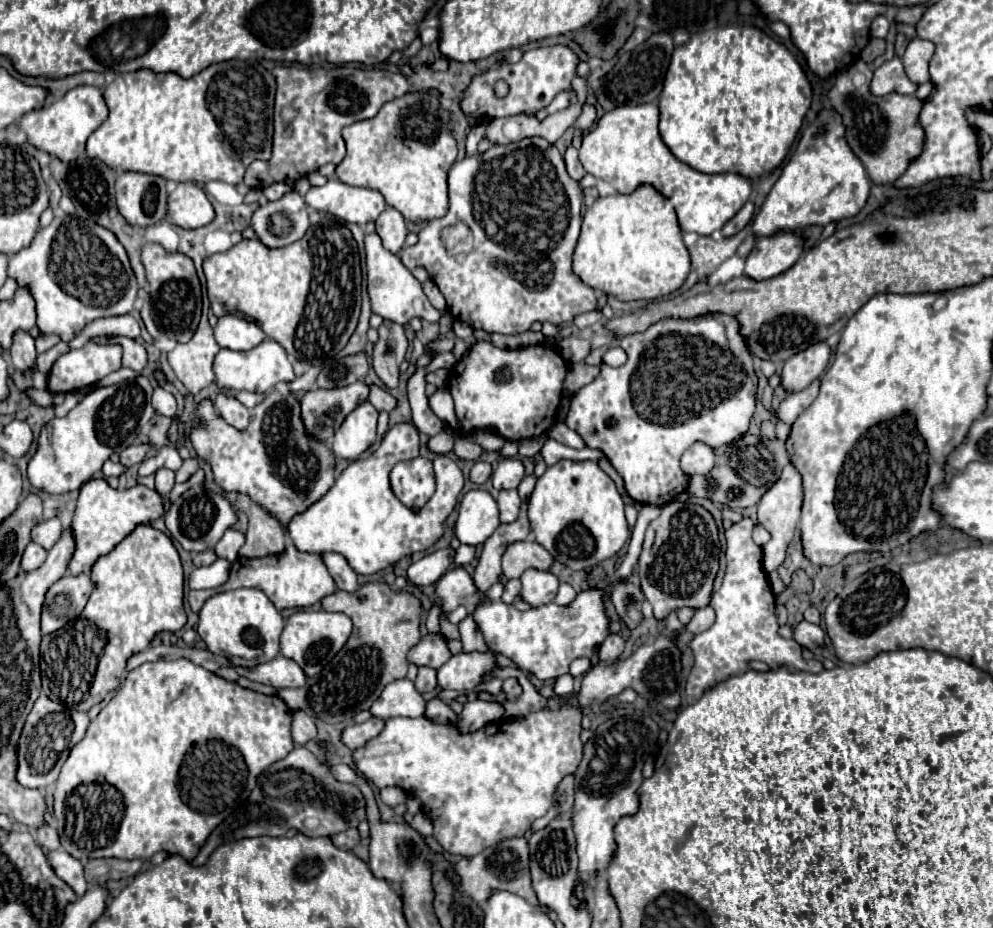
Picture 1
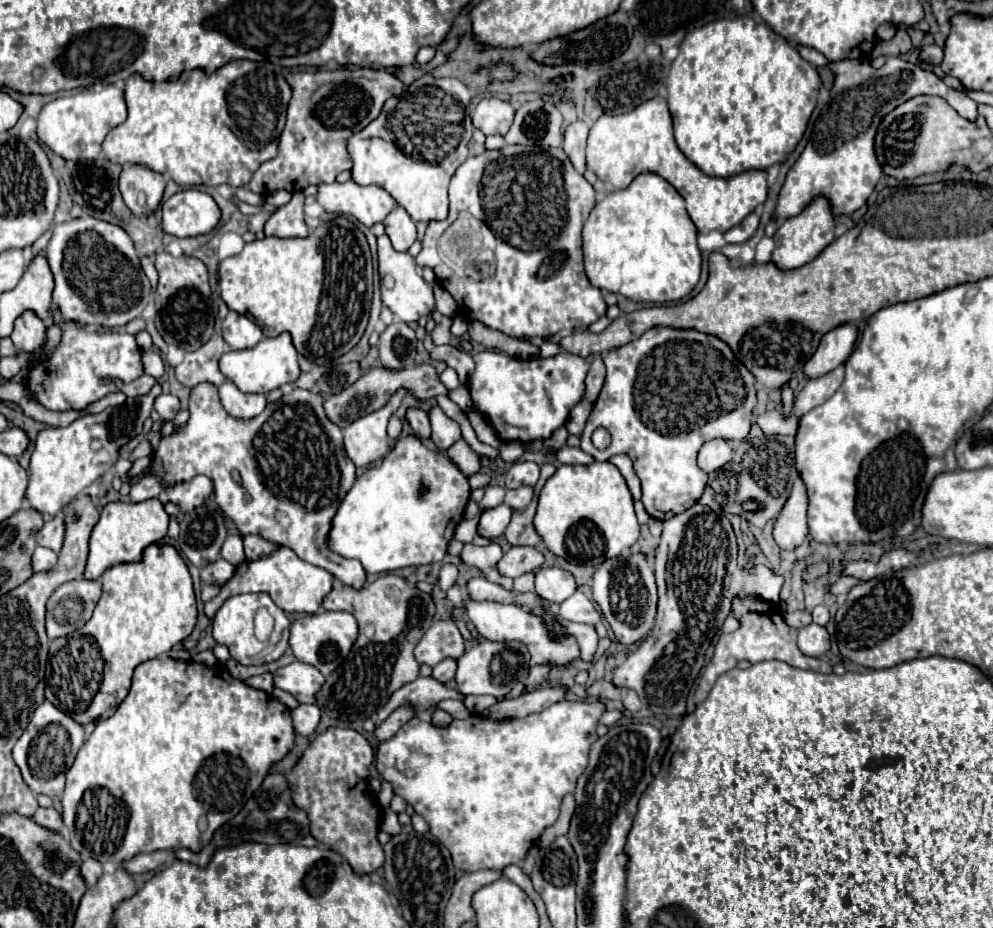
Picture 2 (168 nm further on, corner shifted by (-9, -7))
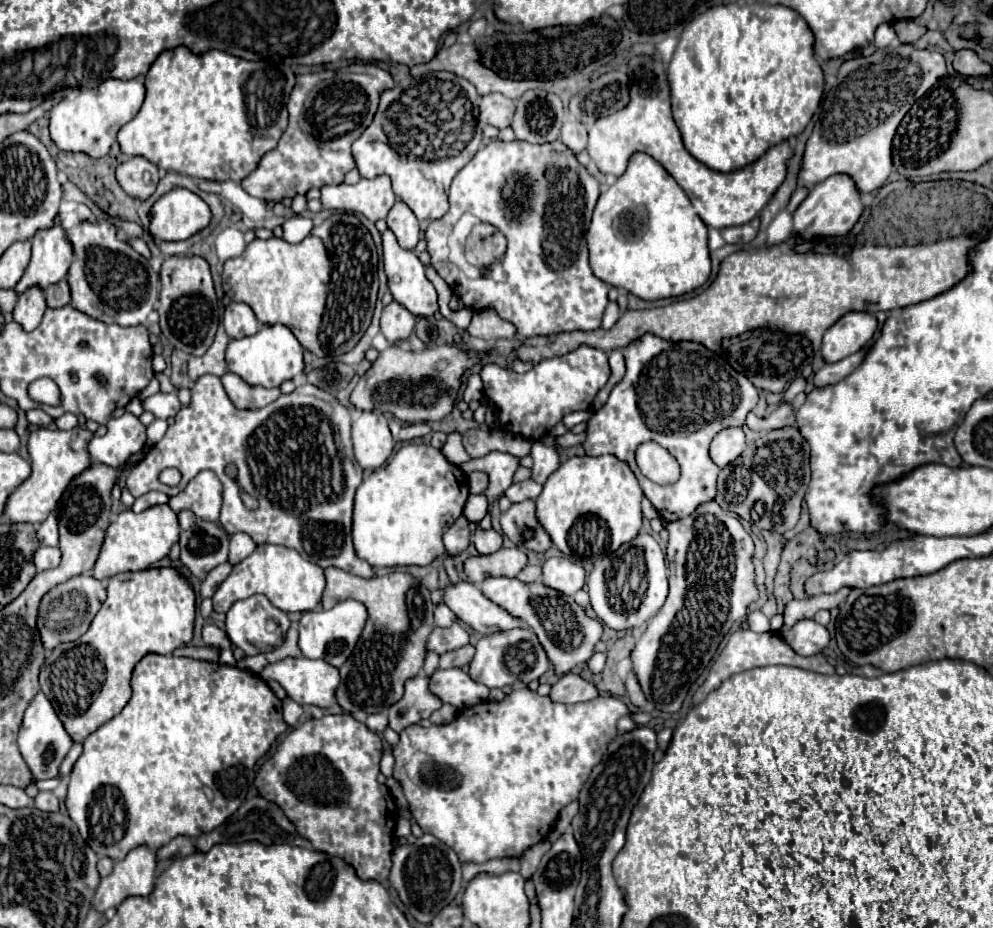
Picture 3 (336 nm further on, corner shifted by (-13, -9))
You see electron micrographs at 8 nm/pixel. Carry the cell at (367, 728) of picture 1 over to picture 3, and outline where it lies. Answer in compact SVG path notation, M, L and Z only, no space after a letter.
M428 675L410 677L404 685L404 697L388 709L390 729L402 731L422 719L428 719L432 711L442 707L442 701L428 689Z

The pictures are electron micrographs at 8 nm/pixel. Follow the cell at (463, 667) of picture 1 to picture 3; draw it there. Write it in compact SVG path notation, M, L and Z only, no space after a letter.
M516 627L486 635L476 643L476 655L470 663L470 677L490 689L502 689L504 685L514 685L516 681L530 683L542 677L550 667L552 663L548 661L548 655L544 653L544 647L540 645L536 633L530 627Z

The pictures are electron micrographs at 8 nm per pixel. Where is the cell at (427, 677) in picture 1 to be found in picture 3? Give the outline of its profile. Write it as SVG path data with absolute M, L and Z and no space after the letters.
M464 645L460 649L454 649L454 651L448 651L444 655L440 655L440 669L452 669L452 667L466 667L472 657L474 657L474 645Z

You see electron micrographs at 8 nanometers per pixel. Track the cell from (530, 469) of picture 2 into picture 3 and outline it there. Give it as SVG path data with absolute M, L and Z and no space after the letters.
M536 441L532 445L530 455L534 459L532 479L538 481L538 483L544 483L550 477L550 473L554 473L560 467L560 453L558 453L556 447L546 447L540 441Z

